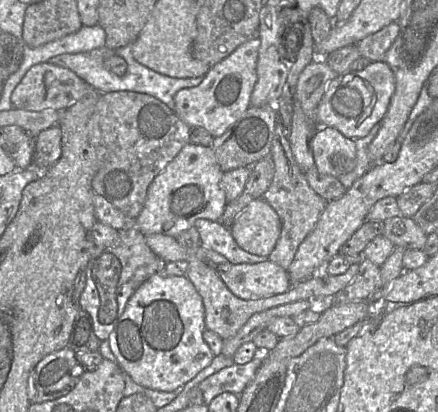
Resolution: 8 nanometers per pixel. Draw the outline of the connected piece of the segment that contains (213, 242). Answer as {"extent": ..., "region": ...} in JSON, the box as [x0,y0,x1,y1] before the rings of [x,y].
{"extent":[194,219,269,264],"region":[[[198,219],[195,221],[194,226],[199,232],[201,246],[221,254],[232,264],[253,264],[269,259],[269,257],[244,251],[236,243],[230,229],[225,227],[220,221]]]}

